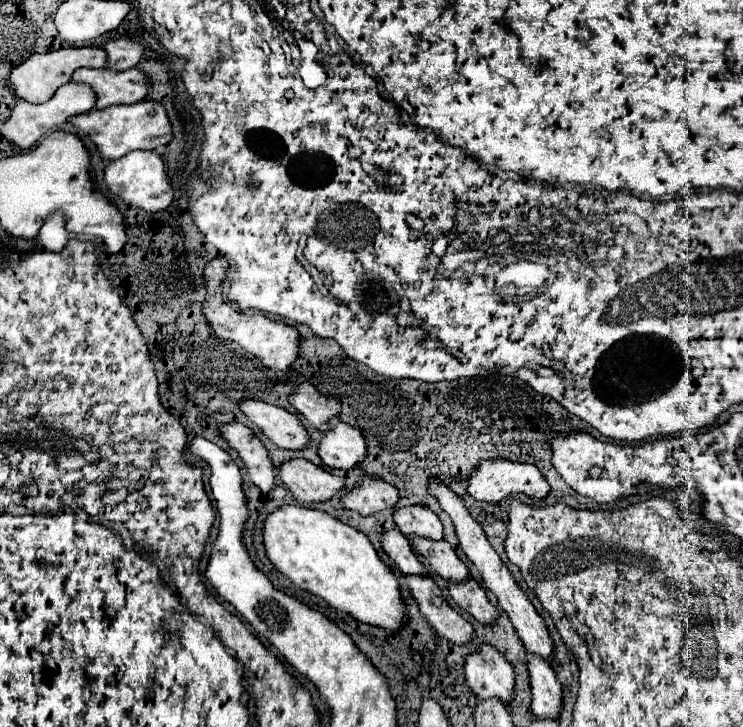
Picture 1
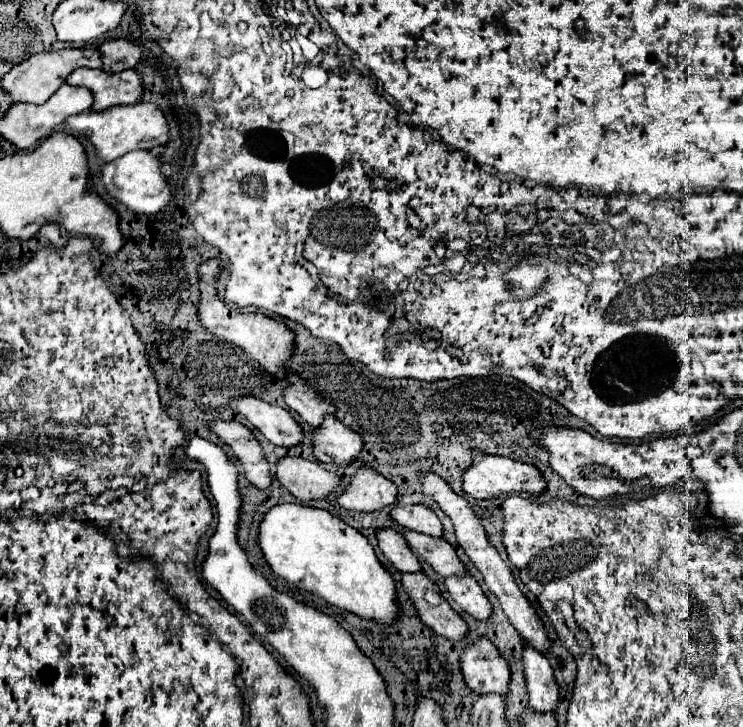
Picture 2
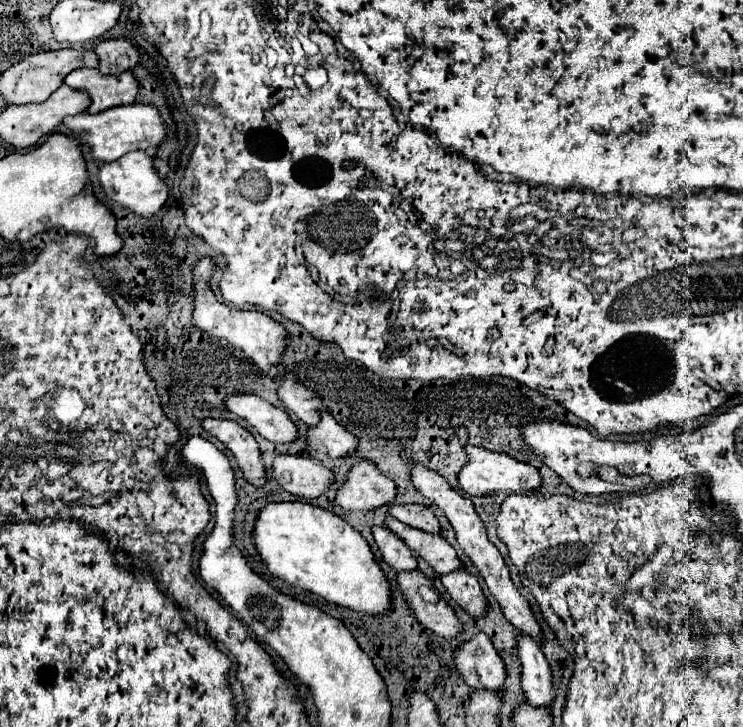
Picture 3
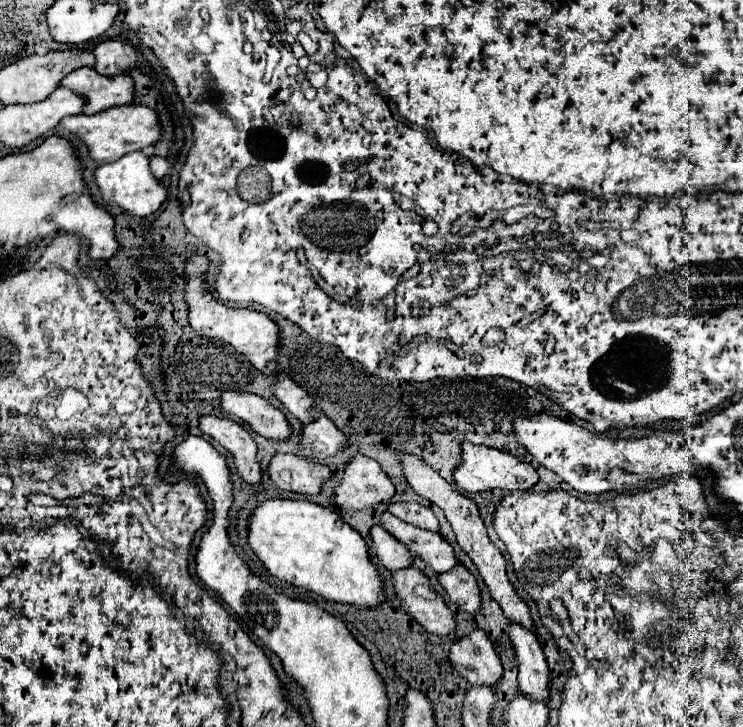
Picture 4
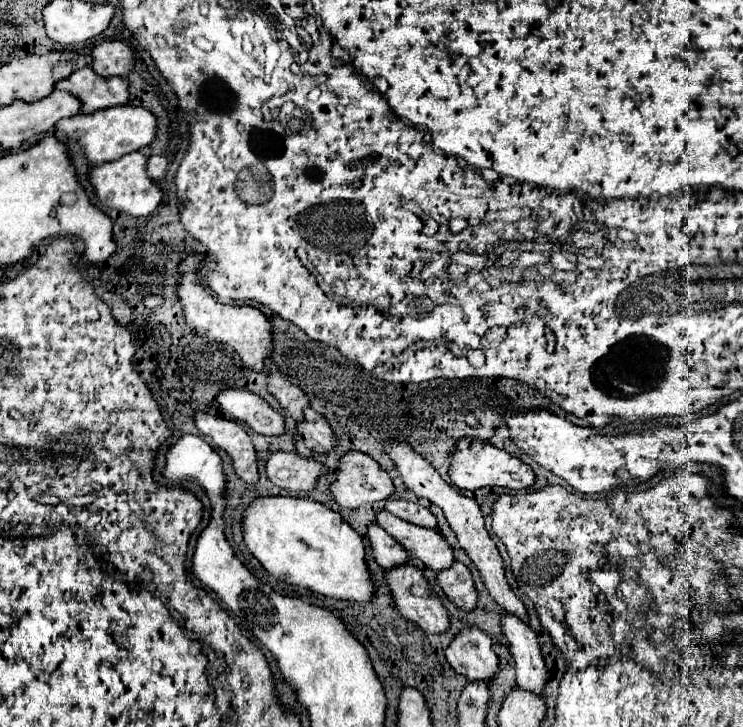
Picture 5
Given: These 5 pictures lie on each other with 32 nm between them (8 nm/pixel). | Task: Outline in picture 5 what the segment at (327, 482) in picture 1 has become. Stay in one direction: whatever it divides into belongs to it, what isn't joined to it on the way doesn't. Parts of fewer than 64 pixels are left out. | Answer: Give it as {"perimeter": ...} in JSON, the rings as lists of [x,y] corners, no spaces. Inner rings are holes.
{"perimeter":[[[272,452],[266,460],[266,476],[272,484],[294,490],[294,492],[308,492],[314,488],[316,478],[324,474],[326,468],[316,462],[314,458],[302,458],[294,452]]]}

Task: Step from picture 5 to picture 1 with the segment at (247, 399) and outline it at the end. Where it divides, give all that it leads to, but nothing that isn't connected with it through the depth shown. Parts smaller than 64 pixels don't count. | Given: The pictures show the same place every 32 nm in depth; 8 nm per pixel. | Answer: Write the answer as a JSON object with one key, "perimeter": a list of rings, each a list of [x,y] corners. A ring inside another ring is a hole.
{"perimeter":[[[242,400],[238,408],[278,448],[288,448],[288,450],[306,448],[308,434],[302,422],[292,412],[280,406],[270,406],[262,400]]]}

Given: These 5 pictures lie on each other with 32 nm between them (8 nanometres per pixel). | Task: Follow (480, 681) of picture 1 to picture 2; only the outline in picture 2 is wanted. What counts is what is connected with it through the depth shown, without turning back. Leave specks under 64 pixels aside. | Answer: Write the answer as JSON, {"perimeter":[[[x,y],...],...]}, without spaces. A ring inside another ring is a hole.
{"perimeter":[[[486,636],[462,650],[460,670],[472,692],[508,692],[510,668]]]}

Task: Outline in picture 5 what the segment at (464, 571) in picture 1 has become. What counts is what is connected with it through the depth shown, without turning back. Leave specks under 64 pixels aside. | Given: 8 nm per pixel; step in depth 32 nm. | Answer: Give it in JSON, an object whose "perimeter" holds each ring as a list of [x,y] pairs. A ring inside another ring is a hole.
{"perimeter":[[[388,510],[376,512],[376,522],[394,540],[400,542],[400,546],[408,552],[410,558],[420,558],[432,570],[444,570],[444,568],[452,566],[452,562],[454,562],[452,548],[444,540],[444,536],[440,536],[438,530],[408,524],[408,522],[392,516]]]}

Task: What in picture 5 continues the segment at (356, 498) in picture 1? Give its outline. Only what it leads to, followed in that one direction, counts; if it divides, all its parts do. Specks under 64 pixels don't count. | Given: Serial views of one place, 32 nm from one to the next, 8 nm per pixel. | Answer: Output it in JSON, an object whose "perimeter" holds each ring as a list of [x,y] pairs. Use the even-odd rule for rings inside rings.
{"perimeter":[[[346,452],[336,468],[338,478],[330,490],[344,508],[360,508],[366,502],[378,502],[394,492],[390,476],[366,454]]]}

